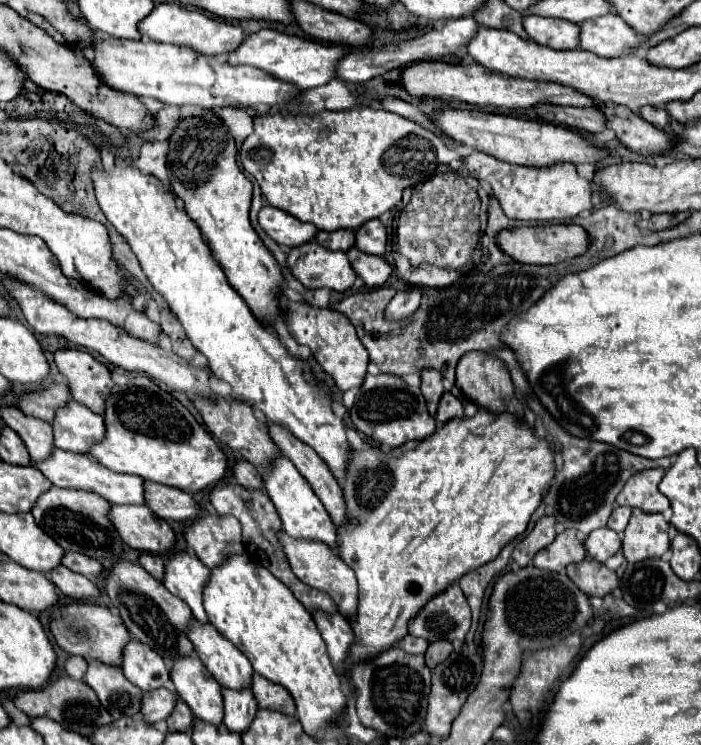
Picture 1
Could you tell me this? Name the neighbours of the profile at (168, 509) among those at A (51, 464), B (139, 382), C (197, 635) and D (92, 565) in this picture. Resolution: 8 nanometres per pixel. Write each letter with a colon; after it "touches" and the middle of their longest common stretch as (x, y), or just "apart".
A: touches (144, 493)
B: touches (169, 486)
C: apart
D: apart

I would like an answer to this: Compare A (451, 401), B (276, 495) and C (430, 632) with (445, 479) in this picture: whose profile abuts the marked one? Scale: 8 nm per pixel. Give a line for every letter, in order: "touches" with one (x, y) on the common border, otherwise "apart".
A: touches (452, 418)
B: touches (337, 541)
C: touches (427, 601)

